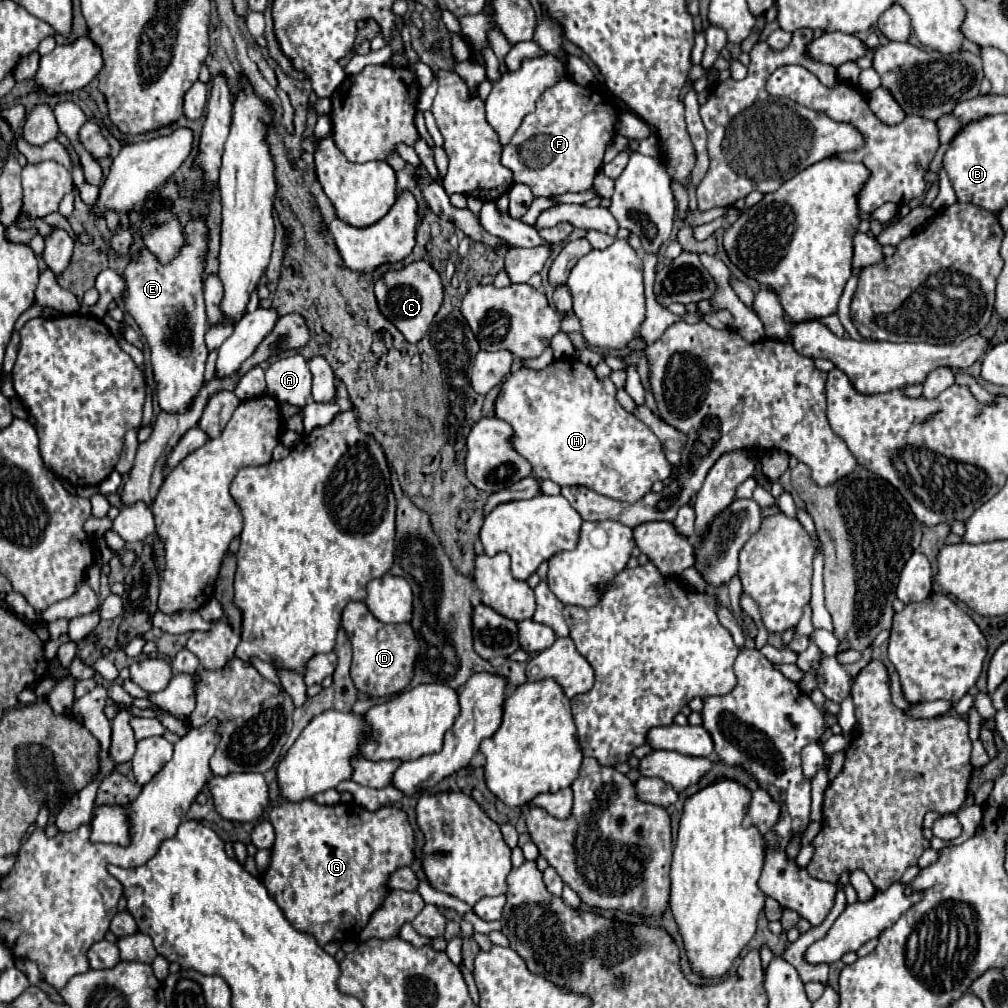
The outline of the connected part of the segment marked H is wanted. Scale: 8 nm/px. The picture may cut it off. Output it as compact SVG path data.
M578 359L554 361L542 371L518 369L504 381L496 417L514 429L514 449L532 463L532 475L564 485L582 485L600 495L636 503L656 481L672 473L660 441L620 407L610 379L598 379Z

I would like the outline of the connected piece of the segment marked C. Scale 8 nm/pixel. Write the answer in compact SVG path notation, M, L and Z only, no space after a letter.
M414 261L402 269L388 271L376 281L374 291L382 315L404 335L408 343L418 343L428 333L428 327L438 313L444 297L442 279L426 261Z

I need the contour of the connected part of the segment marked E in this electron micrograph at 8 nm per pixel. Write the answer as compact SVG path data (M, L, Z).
M190 217L186 241L180 253L170 263L160 263L146 247L124 269L124 309L134 317L150 347L150 367L156 383L158 405L164 413L184 413L190 409L204 381L204 365L208 349L204 335L208 317L202 297L202 271L208 251L208 225L204 217Z

